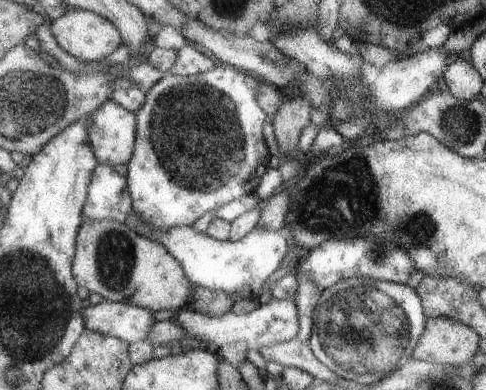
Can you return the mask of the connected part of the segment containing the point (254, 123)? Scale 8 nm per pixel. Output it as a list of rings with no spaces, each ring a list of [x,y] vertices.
[[[218,63],[213,69],[190,76],[165,74],[151,87],[143,107],[136,111],[136,150],[127,164],[126,175],[132,211],[137,212],[144,223],[154,230],[190,226],[207,211],[253,193],[259,187],[261,177],[269,169],[270,157],[263,135],[268,112],[258,102],[261,84],[261,79],[246,71]]]

